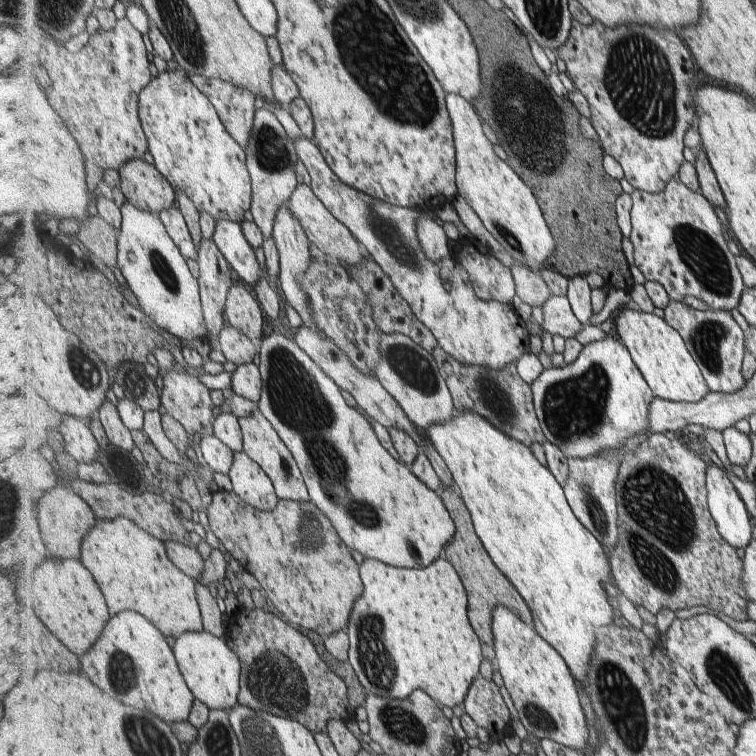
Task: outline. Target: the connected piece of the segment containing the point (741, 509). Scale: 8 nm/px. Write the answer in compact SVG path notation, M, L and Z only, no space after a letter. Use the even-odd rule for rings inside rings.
M707 460L707 464L708 501L718 529L735 548L746 548L752 541L751 532L755 522L725 470L710 460Z

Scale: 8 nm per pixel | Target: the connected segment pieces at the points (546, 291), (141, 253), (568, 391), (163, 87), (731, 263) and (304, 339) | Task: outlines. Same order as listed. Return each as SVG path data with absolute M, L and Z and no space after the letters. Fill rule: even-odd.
M519 262L515 264L511 270L516 280L517 295L529 306L543 306L553 295L551 288L537 271L524 268Z
M129 201L122 208L122 227L118 235L118 263L120 272L131 285L131 290L139 297L140 307L147 312L152 322L161 327L168 334L178 338L193 340L201 338L205 341L208 336L208 324L202 303L202 288L198 278L187 266L187 258L182 249L167 232L166 224L159 214L142 208L137 208Z
M606 334L607 338L602 341L594 341L585 345L581 351L579 358L571 364L566 364L562 367L545 369L539 378L532 384L532 391L534 392L534 405L536 406L536 413L539 417L541 426L543 427L545 436L549 441L557 445L563 451L563 454L568 459L586 459L590 457L596 457L604 454L605 451L616 451L619 453L622 451L627 454L629 451L635 450L638 444L647 436L649 436L651 422L650 422L650 406L656 399L655 393L651 388L651 385L647 382L646 377L639 370L639 367L635 364L634 358L631 356L630 350L627 345L621 340L621 338L613 338L609 334Z
M183 69L176 74L167 70L158 74L157 78L142 90L139 101L140 117L150 143L149 152L159 172L162 172L174 189L184 193L201 212L209 213L216 221L230 220L242 225L250 217L254 199L248 156L245 156L245 149L235 142L235 138L227 132L225 124L219 120L211 100L186 76Z
M675 178L663 192L634 190L631 194L632 232L636 266L649 281L661 283L671 300L694 296L716 310L738 308L746 281L733 256L725 228L714 204L703 194Z
M307 325L301 326L296 330L294 339L297 344L331 377L341 389L346 390L351 394L357 402L357 406L361 407L370 419L383 424L388 429L390 427L397 427L401 430L406 430L423 449L423 442L417 434L415 423L407 416L403 407L399 404L398 400L382 385L382 383L375 377L369 377L367 374L362 373L355 365L354 362L343 352L334 340L323 336L319 331L308 327Z

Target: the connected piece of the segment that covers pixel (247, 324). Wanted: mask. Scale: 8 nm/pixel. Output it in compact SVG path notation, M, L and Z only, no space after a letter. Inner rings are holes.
M238 282L228 296L226 318L229 324L251 337L251 340L263 340L265 316L263 316L262 305L251 294L251 290L247 290Z

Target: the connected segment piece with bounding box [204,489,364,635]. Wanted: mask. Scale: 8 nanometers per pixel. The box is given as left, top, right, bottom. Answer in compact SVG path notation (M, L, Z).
M218 489L211 494L211 502L205 507L204 513L207 516L209 530L222 543L229 555L236 559L244 569L249 570L249 573L253 574L253 576L259 580L263 590L267 592L269 600L287 616L289 622L301 622L301 624L303 624L303 618L305 618L305 628L315 630L315 592L317 592L317 628L321 628L323 634L326 635L330 635L337 630L347 630L350 616L353 612L353 606L364 593L362 573L360 572L360 565L355 562L355 558L353 558L353 554L351 554L351 549L347 546L346 542L343 542L343 540L339 538L339 532L335 530L335 525L318 505L313 502L295 502L280 499L277 508L274 508L272 511L262 511L254 506L248 505L234 490L228 492Z

